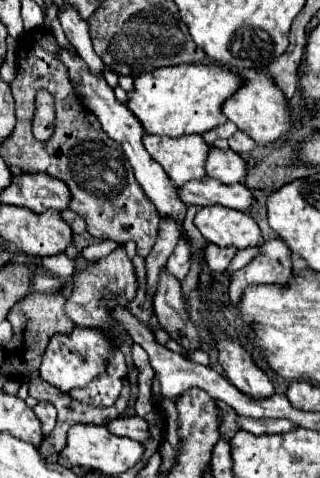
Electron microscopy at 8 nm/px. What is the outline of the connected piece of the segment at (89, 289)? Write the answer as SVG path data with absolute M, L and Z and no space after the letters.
M118 246L112 254L86 264L86 268L78 270L74 274L74 290L72 296L64 304L66 316L74 322L74 326L84 326L84 328L98 328L106 334L112 334L112 310L116 306L128 308L128 304L134 300L138 290L136 274L134 274L134 264L126 256L124 246Z

